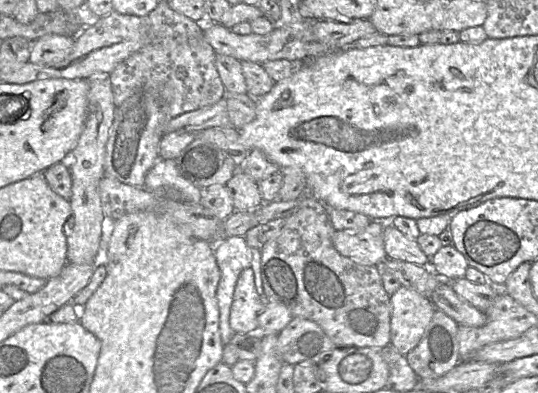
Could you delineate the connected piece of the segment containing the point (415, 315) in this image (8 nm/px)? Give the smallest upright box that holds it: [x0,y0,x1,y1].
[391,286,437,355]

